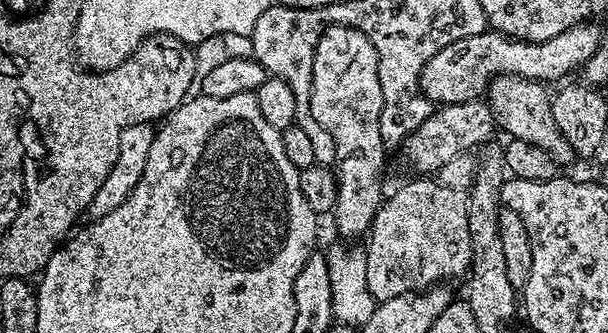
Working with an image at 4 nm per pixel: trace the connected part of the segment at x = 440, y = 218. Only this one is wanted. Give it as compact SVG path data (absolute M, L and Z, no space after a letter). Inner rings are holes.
M416 177L413 183L404 183L392 196L385 198L381 202L380 208L376 210L376 216L372 218L372 226L367 232L366 240L366 285L372 296L377 299L377 301L383 301L386 299L393 299L399 295L410 295L414 291L427 291L429 287L439 284L441 281L452 281L455 275L463 276L468 270L470 265L471 255L470 255L470 238L469 238L469 228L467 225L466 213L467 213L467 201L465 199L464 191L455 191L440 185L436 182L435 178L432 177Z

